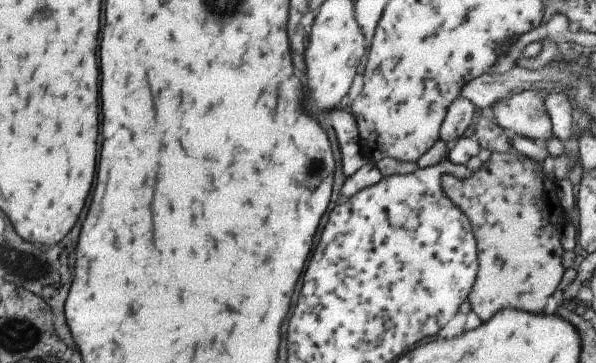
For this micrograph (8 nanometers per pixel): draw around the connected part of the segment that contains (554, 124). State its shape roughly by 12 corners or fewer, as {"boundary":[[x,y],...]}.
{"boundary":[[564,92],[544,98],[550,131],[571,136],[571,104]]}

